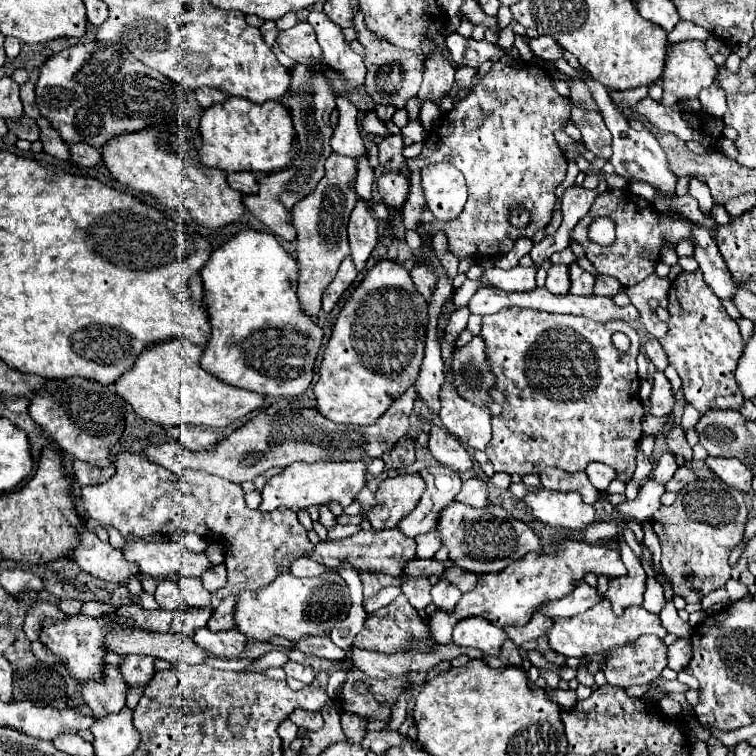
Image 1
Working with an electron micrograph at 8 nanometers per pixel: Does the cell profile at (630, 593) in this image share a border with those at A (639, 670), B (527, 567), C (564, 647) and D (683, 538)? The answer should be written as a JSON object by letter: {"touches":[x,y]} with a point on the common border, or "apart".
{"A":"apart","B":{"touches":[624,565]},"C":{"touches":[623,611]},"D":"apart"}

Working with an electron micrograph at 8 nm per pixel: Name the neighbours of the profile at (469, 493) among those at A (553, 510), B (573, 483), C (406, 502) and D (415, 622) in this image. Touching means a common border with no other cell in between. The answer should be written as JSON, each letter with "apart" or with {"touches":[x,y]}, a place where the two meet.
{"A":"apart","B":"apart","C":"apart","D":"apart"}

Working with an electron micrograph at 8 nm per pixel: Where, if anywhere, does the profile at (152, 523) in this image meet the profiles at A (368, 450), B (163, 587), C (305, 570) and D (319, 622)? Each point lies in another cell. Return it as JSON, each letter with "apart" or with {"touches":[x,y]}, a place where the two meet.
{"A":{"touches":[189,469]},"B":"apart","C":{"touches":[294,560]},"D":{"touches":[263,586]}}

